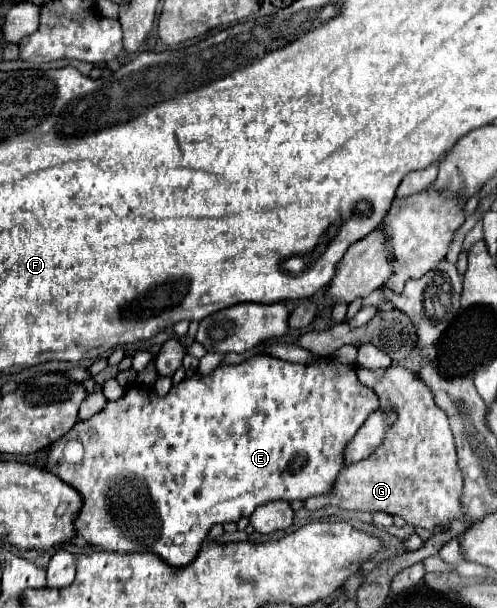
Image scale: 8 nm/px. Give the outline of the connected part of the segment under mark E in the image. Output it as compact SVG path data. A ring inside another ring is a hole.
M259 354L253 358L247 358L239 364L221 364L217 366L211 374L201 376L193 374L191 378L185 378L181 384L173 386L169 394L157 396L153 388L147 386L129 386L123 396L115 402L107 402L101 412L93 414L89 420L77 422L65 436L55 440L49 450L47 450L47 462L45 470L53 472L59 476L65 484L75 488L81 498L83 506L77 512L75 518L75 532L85 538L89 546L101 548L105 552L151 552L157 554L163 562L167 562L173 568L183 568L195 560L195 556L201 550L203 540L207 538L209 530L215 524L225 524L225 522L239 522L243 516L251 516L253 510L265 502L271 500L307 500L311 496L327 494L333 488L333 478L345 468L343 464L343 448L349 438L363 426L363 422L373 414L373 410L379 408L377 394L369 390L365 384L359 382L355 366L333 362L333 358L321 358L321 362L315 364L295 364L295 362L285 362L275 356ZM69 444L79 444L81 452L79 454L67 454L65 448Z

